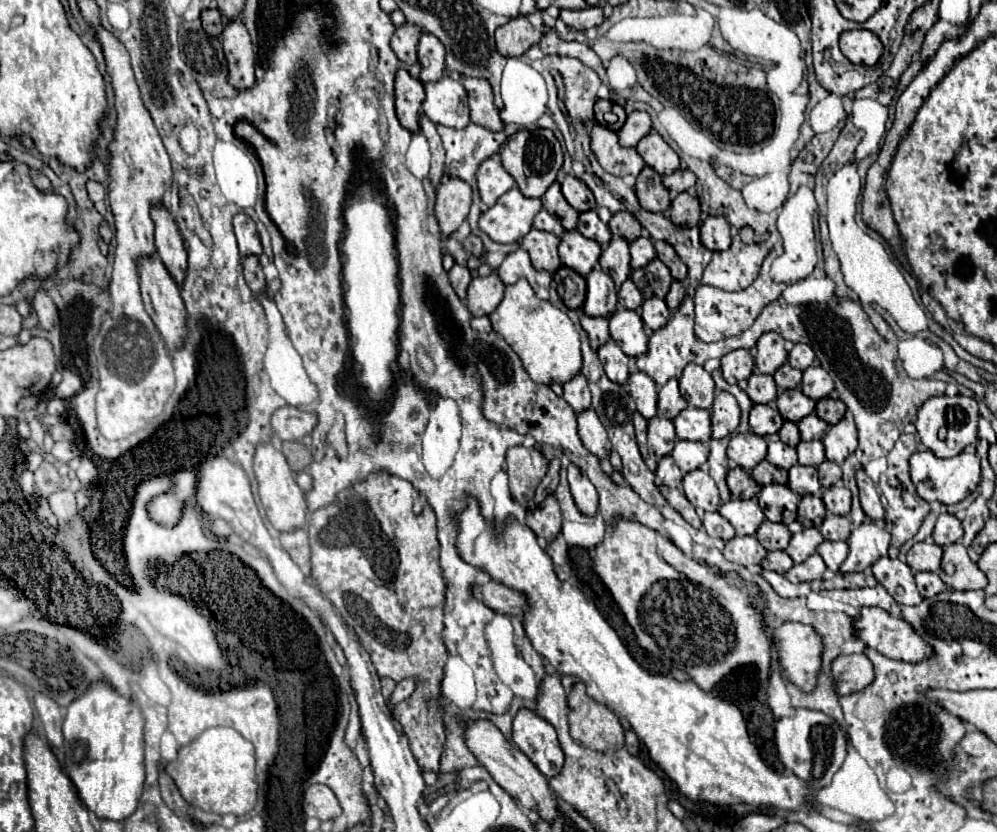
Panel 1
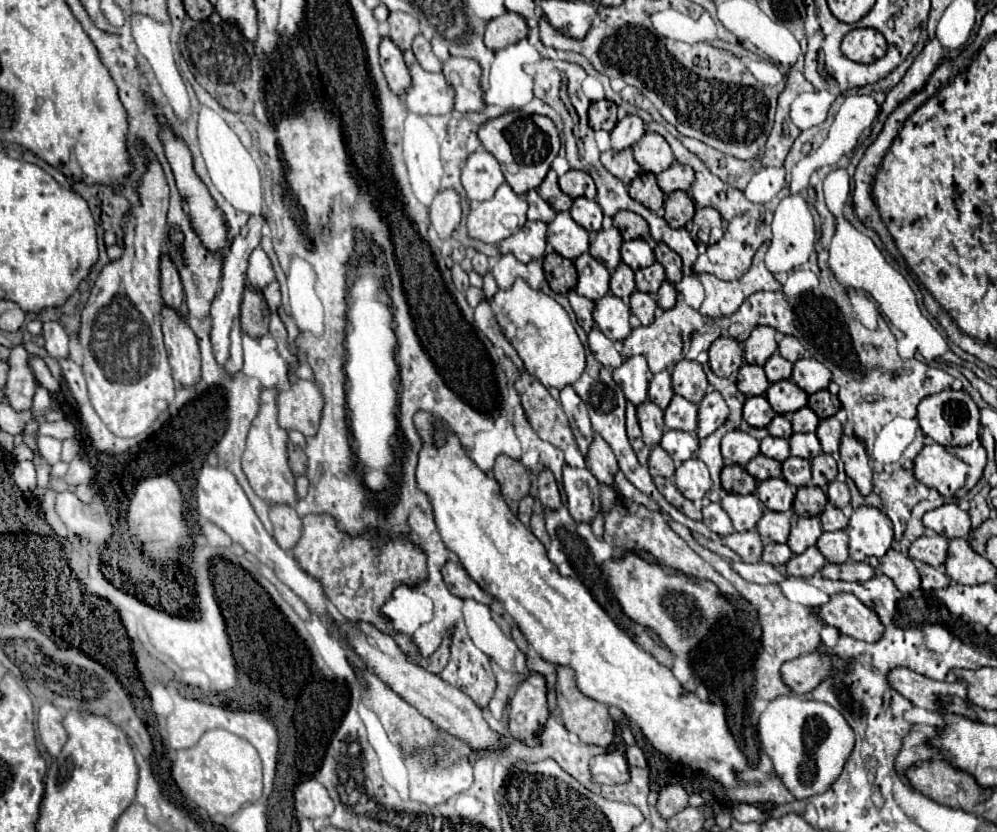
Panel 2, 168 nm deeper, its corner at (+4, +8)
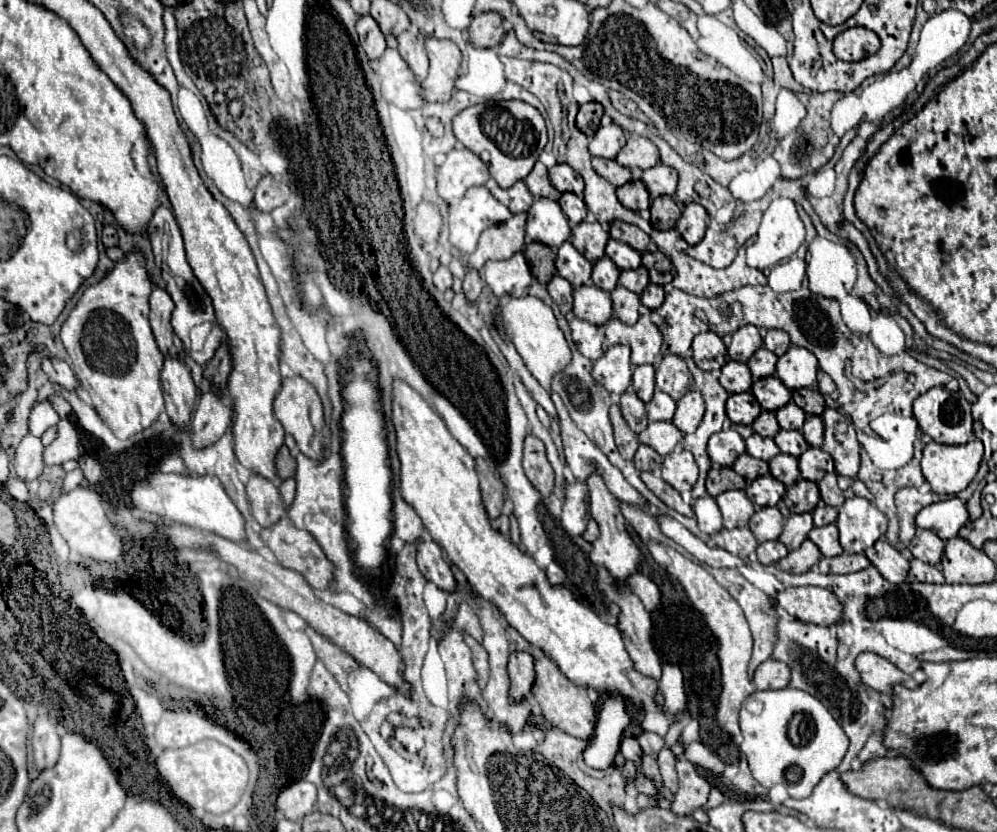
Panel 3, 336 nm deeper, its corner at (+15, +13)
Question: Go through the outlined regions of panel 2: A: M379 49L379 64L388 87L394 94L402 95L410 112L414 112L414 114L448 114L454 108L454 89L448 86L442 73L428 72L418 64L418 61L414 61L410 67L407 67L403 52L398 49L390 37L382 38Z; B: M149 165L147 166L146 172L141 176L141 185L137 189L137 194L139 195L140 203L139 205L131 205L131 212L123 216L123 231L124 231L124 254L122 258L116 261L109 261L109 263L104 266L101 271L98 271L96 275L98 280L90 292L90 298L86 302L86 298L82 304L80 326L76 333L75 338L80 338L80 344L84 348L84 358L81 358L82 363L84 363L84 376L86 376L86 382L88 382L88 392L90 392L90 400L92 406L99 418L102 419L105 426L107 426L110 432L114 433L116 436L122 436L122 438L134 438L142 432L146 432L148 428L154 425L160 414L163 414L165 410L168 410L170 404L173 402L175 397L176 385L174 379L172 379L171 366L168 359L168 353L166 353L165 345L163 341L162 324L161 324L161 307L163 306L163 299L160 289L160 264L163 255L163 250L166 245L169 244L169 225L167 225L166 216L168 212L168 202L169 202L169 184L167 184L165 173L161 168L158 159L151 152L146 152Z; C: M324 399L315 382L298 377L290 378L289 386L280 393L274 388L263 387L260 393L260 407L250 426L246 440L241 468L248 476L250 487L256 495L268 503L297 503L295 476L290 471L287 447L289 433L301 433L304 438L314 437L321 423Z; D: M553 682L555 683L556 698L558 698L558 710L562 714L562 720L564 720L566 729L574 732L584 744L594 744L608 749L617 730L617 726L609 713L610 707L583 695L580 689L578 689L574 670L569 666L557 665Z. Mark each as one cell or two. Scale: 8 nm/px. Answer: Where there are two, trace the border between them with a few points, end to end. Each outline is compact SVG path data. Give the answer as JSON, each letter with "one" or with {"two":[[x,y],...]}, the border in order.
{"A":{"two":[[408,67],[410,81],[400,94]]},"B":"one","C":{"two":[[278,392],[276,397],[277,422],[284,429],[291,432]]},"D":"one"}

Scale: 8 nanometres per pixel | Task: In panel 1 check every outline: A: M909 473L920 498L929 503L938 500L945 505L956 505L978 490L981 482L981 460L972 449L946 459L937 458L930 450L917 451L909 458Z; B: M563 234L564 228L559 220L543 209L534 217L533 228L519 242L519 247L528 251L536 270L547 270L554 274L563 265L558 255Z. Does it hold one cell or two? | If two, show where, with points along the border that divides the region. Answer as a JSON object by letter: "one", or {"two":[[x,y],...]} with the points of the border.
{"A":"one","B":{"two":[[533,228],[542,229],[560,237]]}}

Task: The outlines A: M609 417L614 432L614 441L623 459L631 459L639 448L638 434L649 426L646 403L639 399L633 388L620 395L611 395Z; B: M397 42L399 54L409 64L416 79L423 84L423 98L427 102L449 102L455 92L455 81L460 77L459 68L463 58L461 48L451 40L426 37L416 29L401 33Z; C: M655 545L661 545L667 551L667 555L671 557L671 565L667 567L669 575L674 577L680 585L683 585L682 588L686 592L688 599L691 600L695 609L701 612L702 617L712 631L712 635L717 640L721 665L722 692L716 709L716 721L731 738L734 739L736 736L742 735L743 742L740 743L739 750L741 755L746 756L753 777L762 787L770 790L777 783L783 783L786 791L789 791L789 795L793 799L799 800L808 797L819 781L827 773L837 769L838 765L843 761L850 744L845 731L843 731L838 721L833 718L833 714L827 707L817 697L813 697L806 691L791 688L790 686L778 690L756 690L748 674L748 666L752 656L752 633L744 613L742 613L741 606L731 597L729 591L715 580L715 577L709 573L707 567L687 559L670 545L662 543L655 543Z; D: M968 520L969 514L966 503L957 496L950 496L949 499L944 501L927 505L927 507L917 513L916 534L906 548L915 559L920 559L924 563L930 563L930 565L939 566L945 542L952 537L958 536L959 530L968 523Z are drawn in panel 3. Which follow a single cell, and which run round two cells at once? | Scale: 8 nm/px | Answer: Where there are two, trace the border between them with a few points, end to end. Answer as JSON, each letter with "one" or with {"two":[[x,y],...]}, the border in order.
{"A":{"two":[[619,397],[618,407],[622,417],[626,424],[637,434]]},"B":{"two":[[427,37],[424,47],[428,56],[428,68],[422,82]]},"C":{"two":[[755,689],[742,702],[738,713],[738,725],[741,734]]},"D":{"two":[[917,529],[925,528],[932,530],[944,542]]}}

